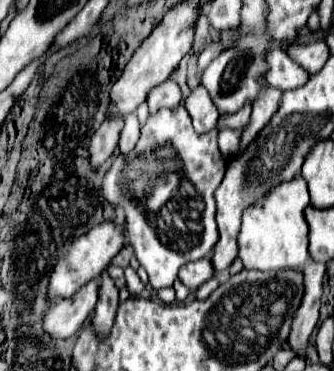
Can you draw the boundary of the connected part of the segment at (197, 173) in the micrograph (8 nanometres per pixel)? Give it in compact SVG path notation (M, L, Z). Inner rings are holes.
M184 106L176 108L162 108L154 116L148 116L142 136L134 148L134 152L128 156L128 160L136 160L140 156L148 158L154 166L154 172L162 180L124 180L124 160L118 156L108 170L104 178L104 198L114 206L120 208L126 216L128 224L128 238L134 246L136 258L140 266L146 268L150 276L150 284L154 288L164 288L172 286L172 282L178 276L180 266L186 262L194 262L200 258L206 258L212 254L212 248L216 246L218 240L218 228L216 228L216 200L214 200L214 190L218 188L220 180L224 178L226 172L226 160L222 158L216 142L216 130L206 132L204 136L196 134L192 128L192 120L186 112Z

